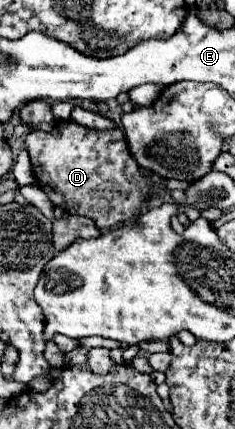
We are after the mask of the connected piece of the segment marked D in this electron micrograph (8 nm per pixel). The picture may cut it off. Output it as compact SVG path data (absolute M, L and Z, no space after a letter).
M71 119L57 121L49 133L31 131L25 139L25 145L31 157L33 175L39 187L51 199L51 203L61 207L69 215L83 215L83 217L93 219L99 229L117 227L119 223L125 223L137 217L145 199L151 197L151 183L147 177L141 175L139 165L135 165L135 159L131 157L127 143L125 143L125 135L119 127L109 129L109 131L97 131L97 129L87 129L83 125L77 125Z

